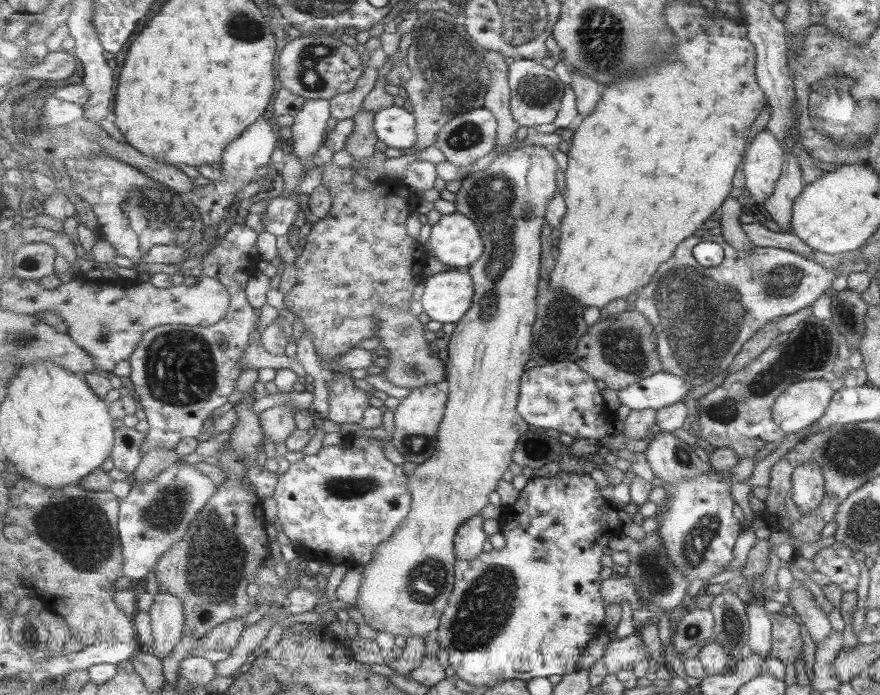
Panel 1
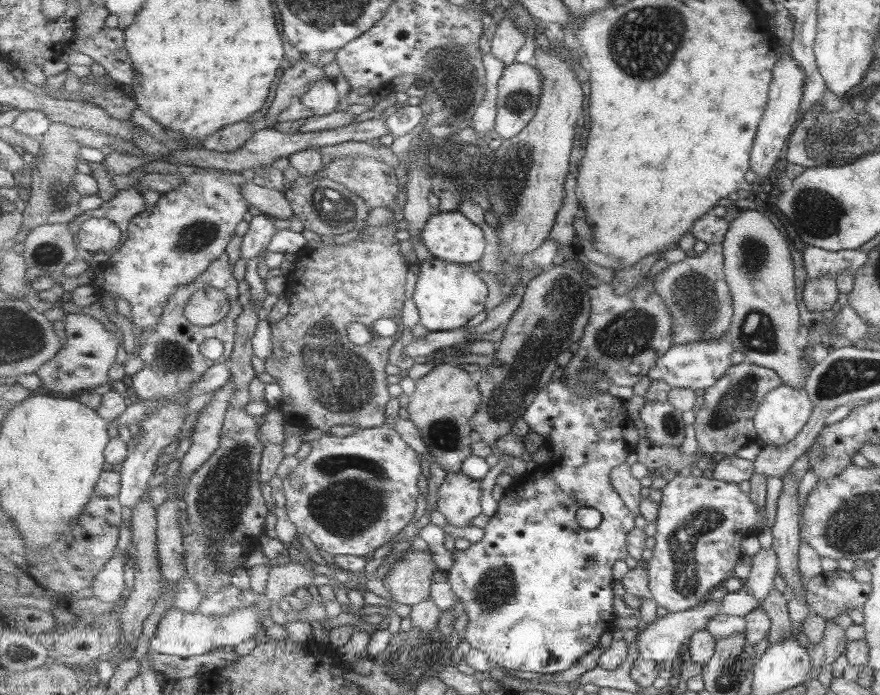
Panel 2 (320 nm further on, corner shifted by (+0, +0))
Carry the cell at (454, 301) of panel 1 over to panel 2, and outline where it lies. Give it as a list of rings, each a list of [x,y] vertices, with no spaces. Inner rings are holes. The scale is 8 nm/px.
[[[427,260],[420,264],[420,275],[411,296],[418,309],[420,324],[428,331],[463,329],[477,314],[486,311],[485,302],[489,296],[489,286],[481,278],[478,264],[457,264],[447,260]]]

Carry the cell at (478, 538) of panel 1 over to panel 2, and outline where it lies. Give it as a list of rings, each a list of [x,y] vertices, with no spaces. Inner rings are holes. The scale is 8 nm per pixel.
[[[462,471],[446,474],[438,490],[438,509],[456,527],[469,526],[469,522],[481,514],[483,484]]]

